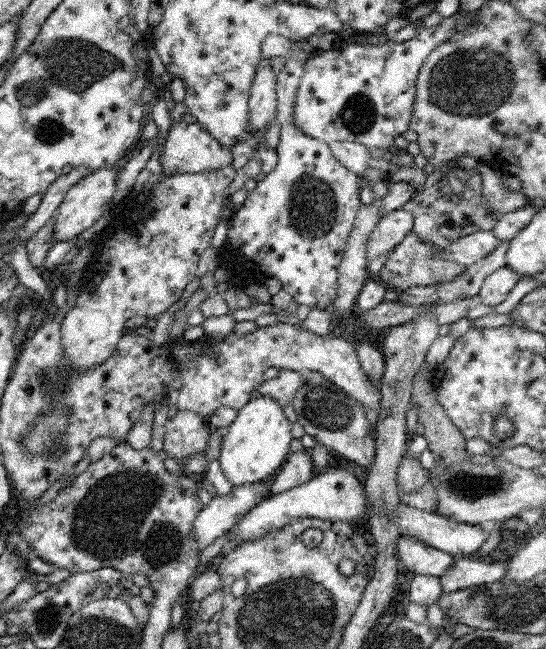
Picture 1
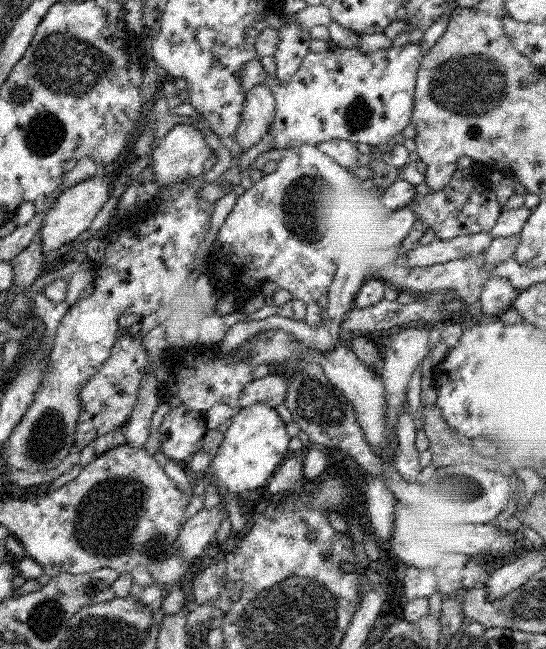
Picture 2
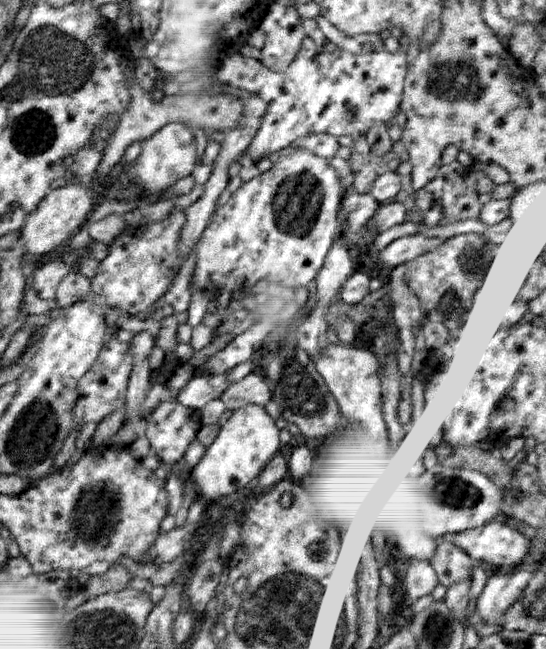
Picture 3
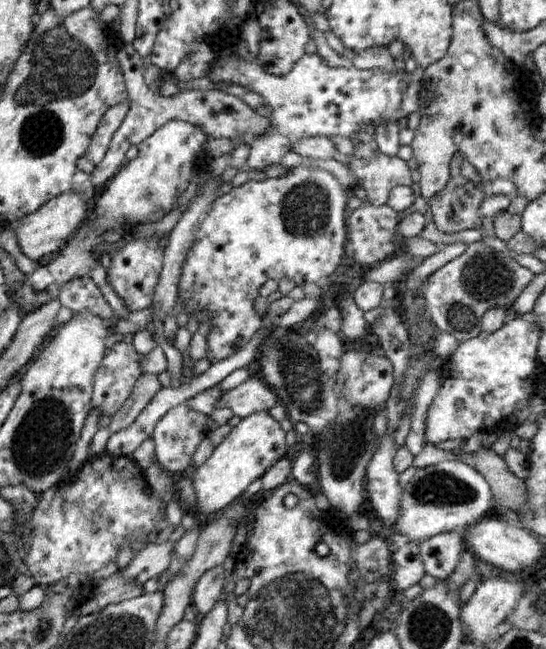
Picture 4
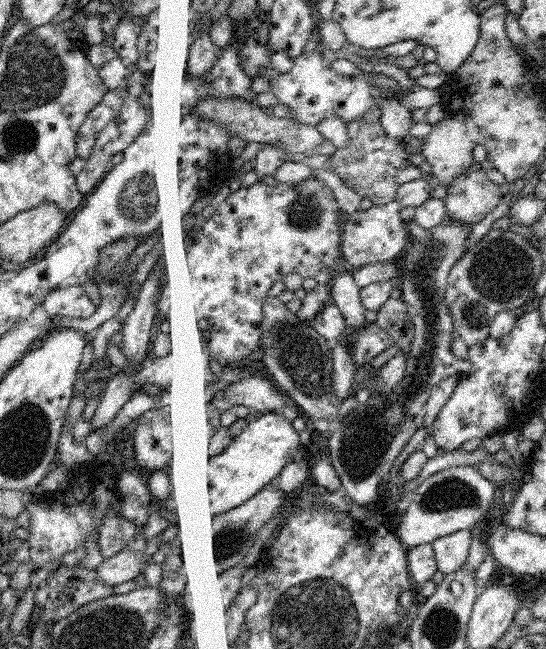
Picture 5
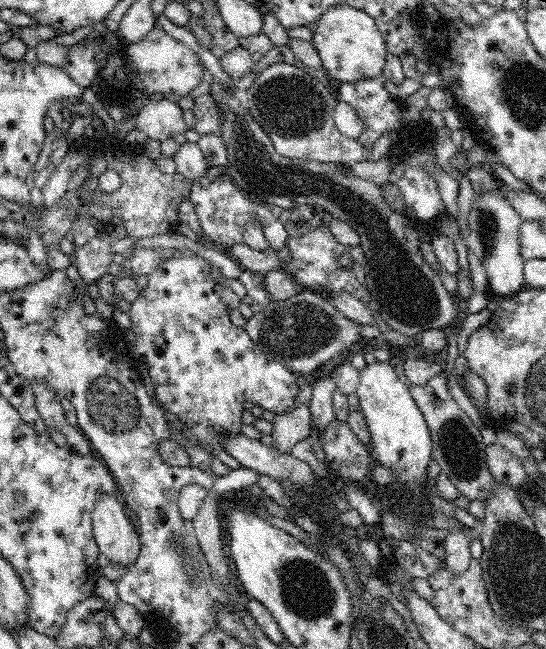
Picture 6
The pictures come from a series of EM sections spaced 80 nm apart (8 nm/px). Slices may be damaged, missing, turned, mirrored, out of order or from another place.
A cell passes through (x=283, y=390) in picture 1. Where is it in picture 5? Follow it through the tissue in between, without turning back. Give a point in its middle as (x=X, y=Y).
(x=259, y=395)

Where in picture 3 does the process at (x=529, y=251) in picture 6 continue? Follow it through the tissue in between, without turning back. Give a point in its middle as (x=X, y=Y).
(x=451, y=563)

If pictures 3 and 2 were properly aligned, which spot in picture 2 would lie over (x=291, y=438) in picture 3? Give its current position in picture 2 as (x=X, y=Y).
(x=300, y=442)

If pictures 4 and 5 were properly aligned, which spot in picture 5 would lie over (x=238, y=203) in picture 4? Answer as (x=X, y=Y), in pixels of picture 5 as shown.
(x=245, y=206)

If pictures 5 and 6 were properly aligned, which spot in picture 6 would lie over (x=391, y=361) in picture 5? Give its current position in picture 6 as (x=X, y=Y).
(x=341, y=237)

